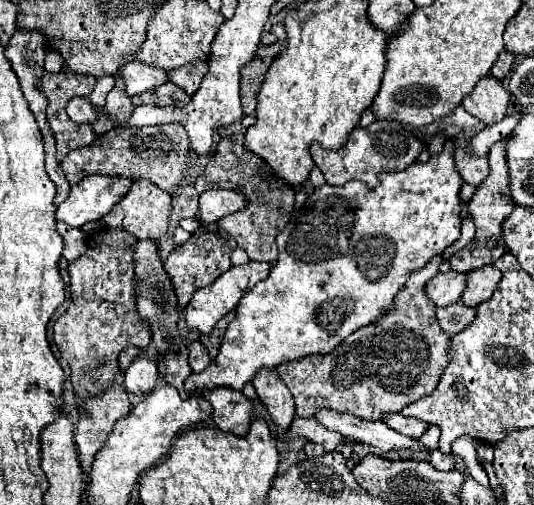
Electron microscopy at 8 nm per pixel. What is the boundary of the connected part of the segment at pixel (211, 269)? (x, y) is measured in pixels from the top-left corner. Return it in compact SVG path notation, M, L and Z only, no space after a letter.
M202 224L192 238L186 244L176 246L170 256L166 258L166 272L174 284L176 296L178 296L178 304L184 308L192 294L204 286L208 286L212 280L216 280L220 274L224 274L232 264L230 264L230 252L236 248L236 242L232 236L226 234L224 240L224 230L220 230L220 226L216 224Z

